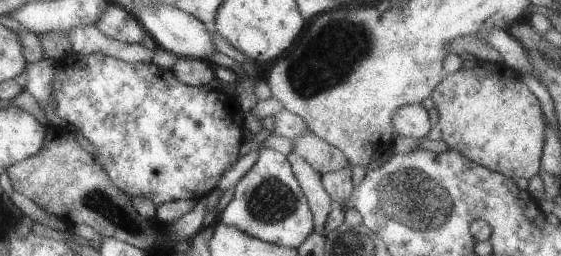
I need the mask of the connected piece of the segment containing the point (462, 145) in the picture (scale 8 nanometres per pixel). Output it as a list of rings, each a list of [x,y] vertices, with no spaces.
[[[478,61],[472,69],[463,66],[443,77],[431,97],[439,112],[442,140],[449,148],[511,179],[523,177],[530,180],[539,173],[545,147],[545,114],[539,99],[525,85],[522,76],[511,67],[505,63],[485,61]]]

